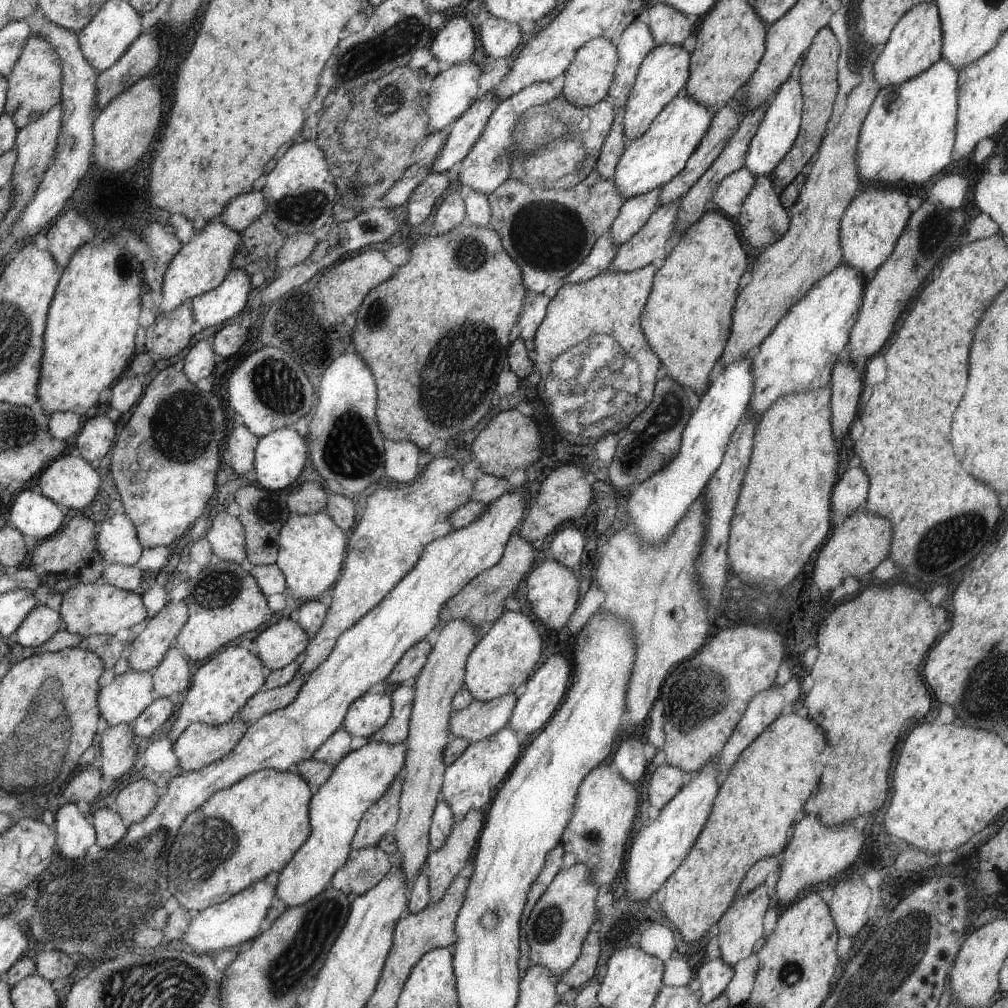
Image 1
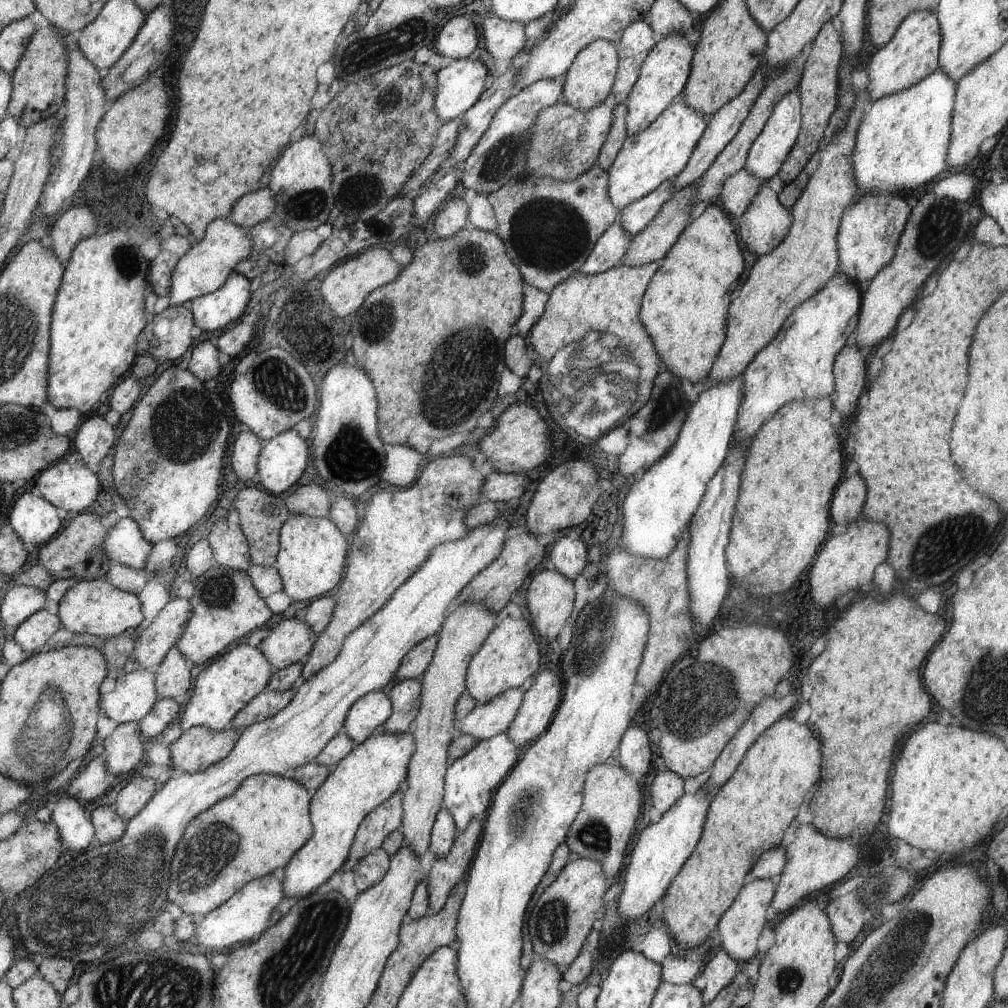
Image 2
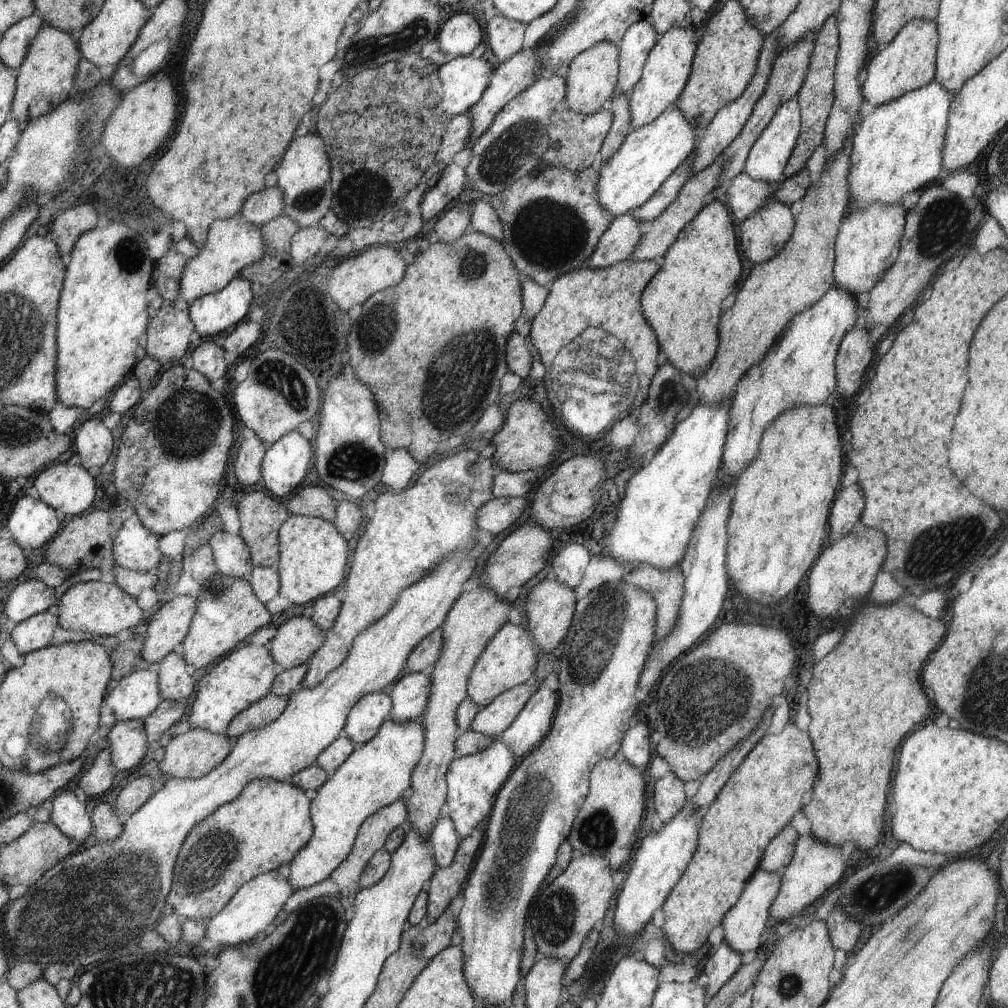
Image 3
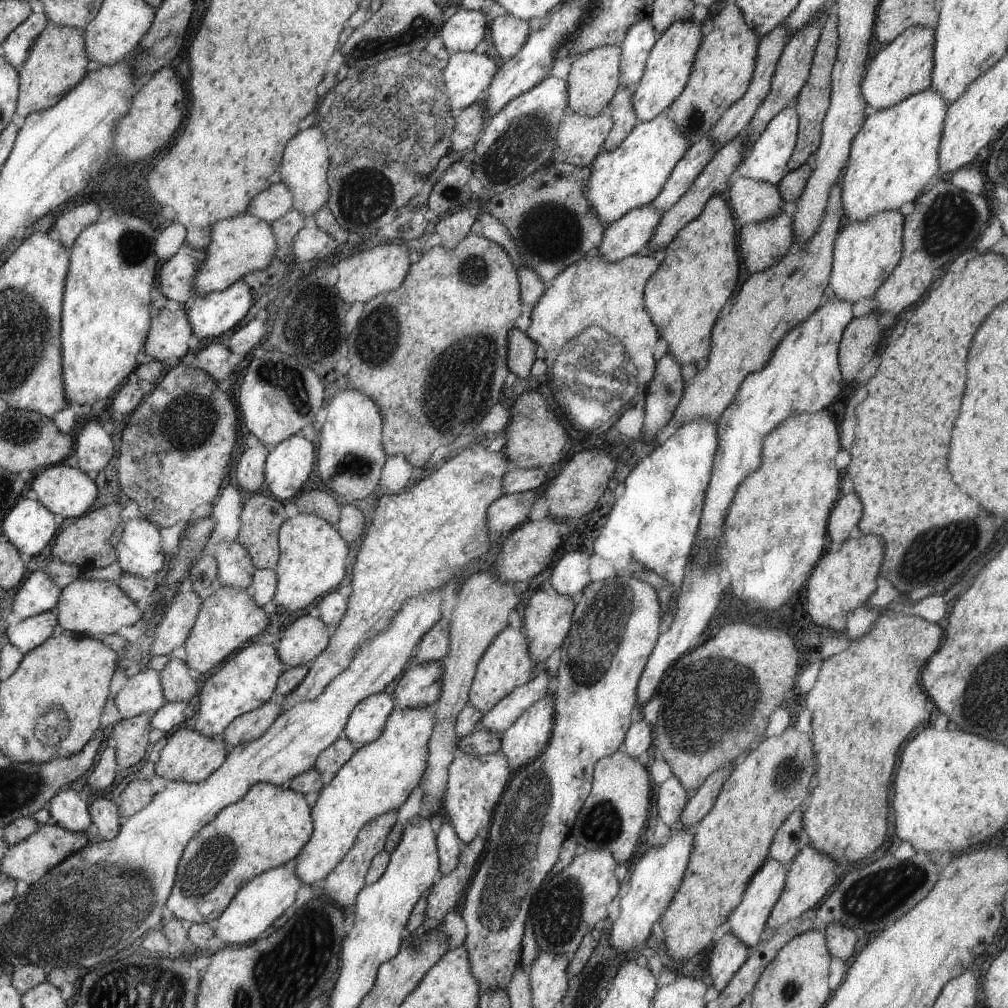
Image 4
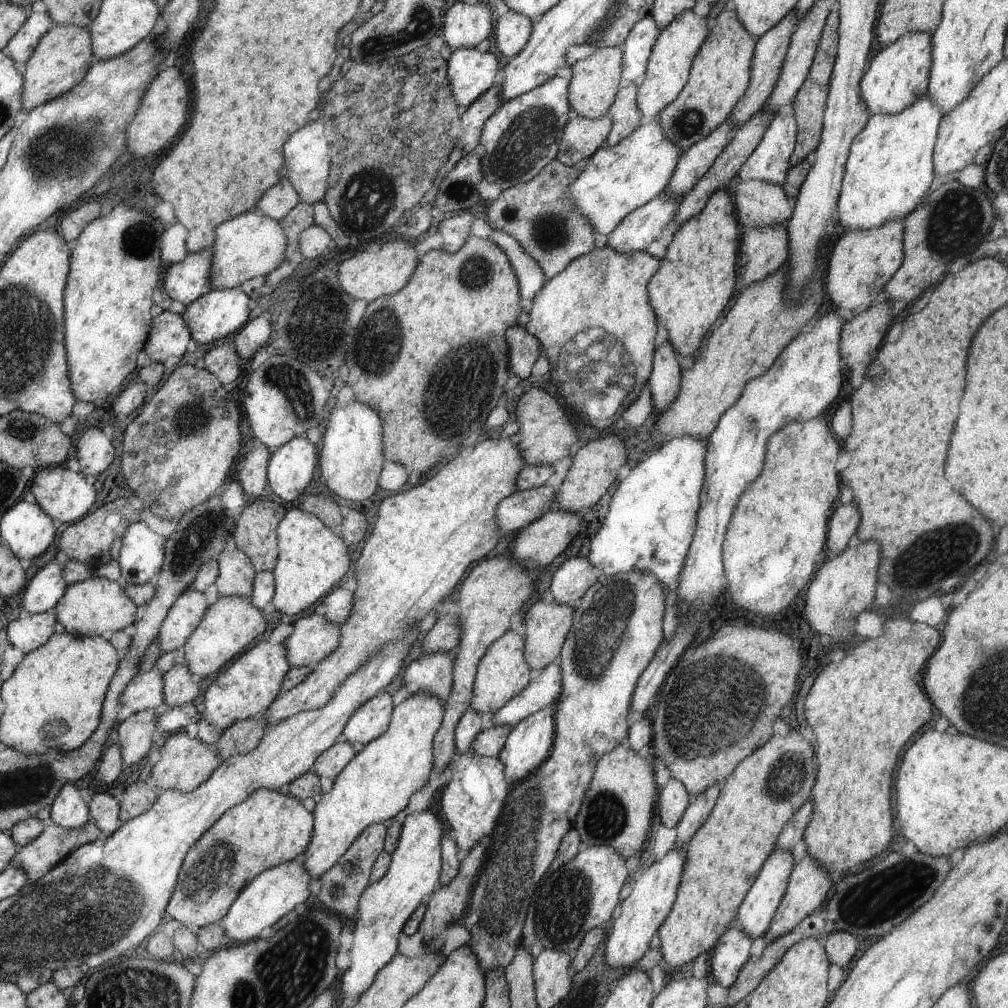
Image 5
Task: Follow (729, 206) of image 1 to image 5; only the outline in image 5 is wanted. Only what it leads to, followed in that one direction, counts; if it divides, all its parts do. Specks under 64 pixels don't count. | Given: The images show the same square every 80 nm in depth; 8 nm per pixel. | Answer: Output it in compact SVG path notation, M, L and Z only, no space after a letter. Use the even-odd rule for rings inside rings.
M741 180L731 195L737 222L744 229L758 228L758 226L778 226L782 222L790 220L793 214L794 200L790 200L784 192L782 185L758 180Z

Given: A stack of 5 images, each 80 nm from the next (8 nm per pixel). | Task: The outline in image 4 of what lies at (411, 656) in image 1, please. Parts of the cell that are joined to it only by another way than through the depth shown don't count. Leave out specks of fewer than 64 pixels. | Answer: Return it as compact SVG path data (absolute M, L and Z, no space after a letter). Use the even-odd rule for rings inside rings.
M446 618L434 624L417 646L417 653L411 664L442 661L451 647L450 623Z

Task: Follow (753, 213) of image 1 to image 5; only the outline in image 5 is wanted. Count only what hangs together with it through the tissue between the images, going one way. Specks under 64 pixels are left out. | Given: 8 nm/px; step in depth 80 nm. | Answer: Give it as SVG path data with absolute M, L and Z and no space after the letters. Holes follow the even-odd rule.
M782 222L778 226L745 230L738 254L738 276L744 288L768 278L787 262L790 242L786 225L787 222Z

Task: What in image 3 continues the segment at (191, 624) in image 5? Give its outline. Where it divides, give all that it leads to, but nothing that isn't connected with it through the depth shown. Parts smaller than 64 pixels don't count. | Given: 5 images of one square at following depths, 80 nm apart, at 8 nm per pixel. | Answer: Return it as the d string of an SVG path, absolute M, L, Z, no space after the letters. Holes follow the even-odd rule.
M169 595L148 624L142 658L156 663L165 659L176 644L187 638L197 607L197 598L189 595Z

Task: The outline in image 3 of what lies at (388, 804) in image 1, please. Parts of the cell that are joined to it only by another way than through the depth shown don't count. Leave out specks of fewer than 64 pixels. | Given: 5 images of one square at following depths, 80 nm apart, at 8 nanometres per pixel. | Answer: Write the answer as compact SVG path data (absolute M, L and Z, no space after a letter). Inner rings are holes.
M397 801L381 808L362 823L353 850L330 876L331 881L338 887L340 896L350 897L354 887L360 890L361 876L370 860L384 847L388 835L405 820L407 809L402 801Z

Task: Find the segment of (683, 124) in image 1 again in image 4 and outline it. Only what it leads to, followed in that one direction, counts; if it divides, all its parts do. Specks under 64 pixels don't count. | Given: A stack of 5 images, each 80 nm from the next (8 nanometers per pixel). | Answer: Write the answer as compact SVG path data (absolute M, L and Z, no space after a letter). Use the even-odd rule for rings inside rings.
M662 112L649 121L639 122L611 151L602 150L590 167L592 176L585 184L585 196L604 226L610 226L627 212L650 204L660 194L678 161L686 154L689 140L678 131L668 114Z

